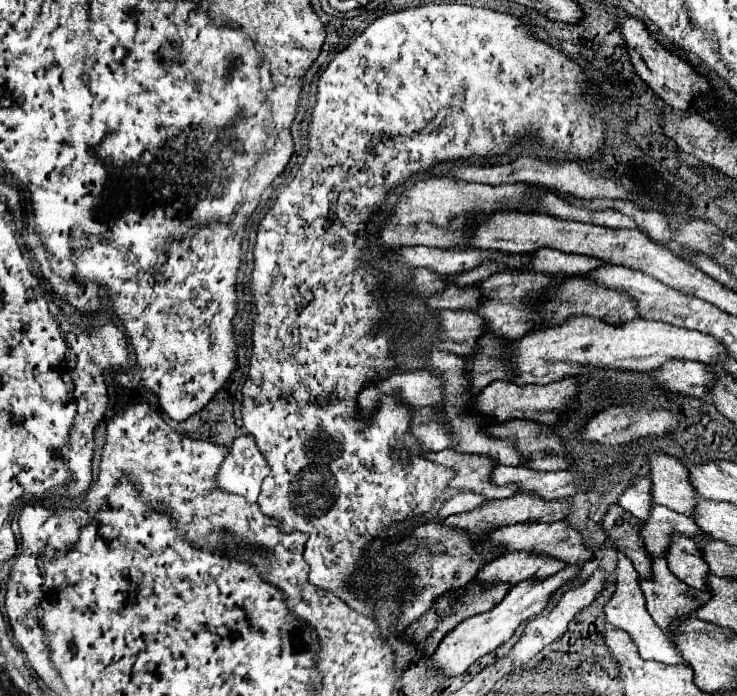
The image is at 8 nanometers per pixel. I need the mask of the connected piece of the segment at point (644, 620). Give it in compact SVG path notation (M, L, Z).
M618 551L618 563L616 563L616 573L614 573L614 593L610 595L610 599L604 605L604 613L606 613L606 623L610 623L616 629L624 629L630 639L636 643L638 653L642 659L654 659L660 663L684 663L684 659L680 659L678 651L674 651L674 647L670 645L668 635L654 623L654 619L648 615L646 607L644 607L644 597L640 595L640 587L638 587L638 573L632 567L630 559L626 555L622 555Z

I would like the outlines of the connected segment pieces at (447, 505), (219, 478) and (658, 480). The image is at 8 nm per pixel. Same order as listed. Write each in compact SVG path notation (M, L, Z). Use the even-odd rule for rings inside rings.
M460 491L456 495L452 495L450 499L446 499L442 503L442 507L438 509L436 521L446 519L448 515L456 515L456 513L466 513L472 511L476 507L480 507L482 503L486 503L486 497L480 493L472 493L472 491Z
M240 435L232 441L228 455L216 473L216 485L224 493L234 493L256 503L260 485L270 473L266 457L258 451L252 435Z
M652 451L646 459L652 477L652 501L664 503L664 507L688 515L688 511L692 511L696 491L688 483L686 467L676 457L660 451Z

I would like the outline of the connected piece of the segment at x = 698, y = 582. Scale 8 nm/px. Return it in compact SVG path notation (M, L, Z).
M672 533L670 535L670 545L666 551L666 561L670 571L684 581L692 589L702 589L704 591L704 571L710 571L704 559L696 555L696 543L692 543L690 537Z

